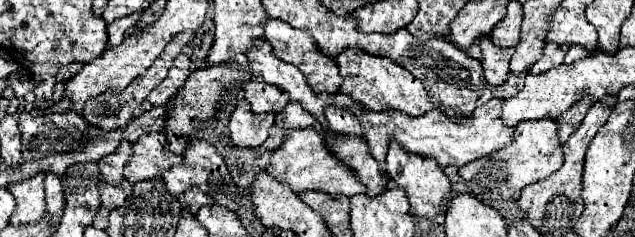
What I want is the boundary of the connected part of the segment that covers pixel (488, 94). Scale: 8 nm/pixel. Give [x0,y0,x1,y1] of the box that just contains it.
[478,74,524,106]

